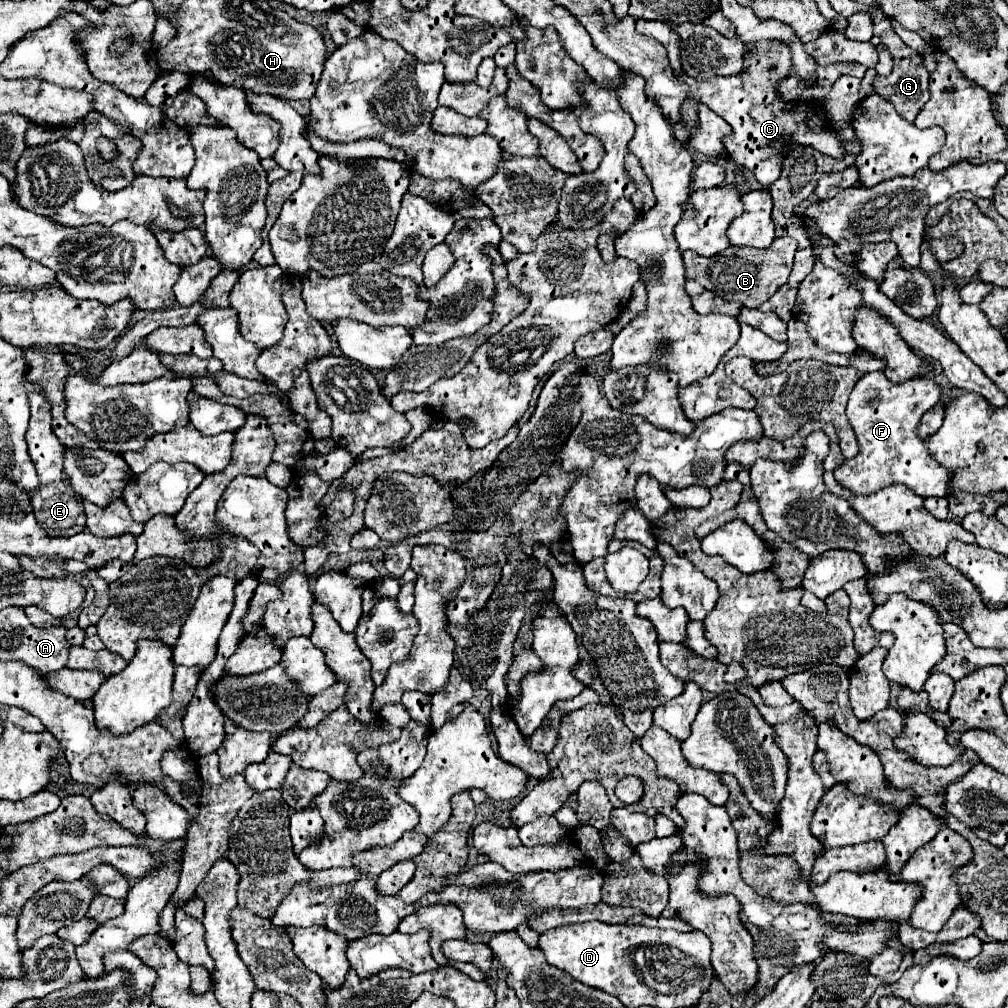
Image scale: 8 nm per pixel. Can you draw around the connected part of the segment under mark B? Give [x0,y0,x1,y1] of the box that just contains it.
[683,236,798,308]

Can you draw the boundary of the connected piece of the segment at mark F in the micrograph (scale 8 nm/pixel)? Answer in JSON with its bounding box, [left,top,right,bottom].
[833,372,953,498]

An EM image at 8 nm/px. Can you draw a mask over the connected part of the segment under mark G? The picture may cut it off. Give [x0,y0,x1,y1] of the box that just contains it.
[875,44,929,122]

